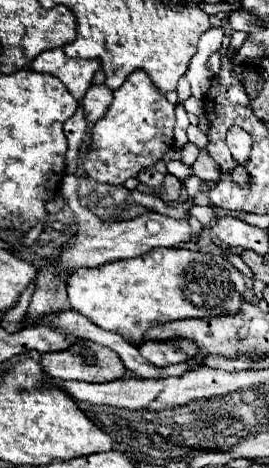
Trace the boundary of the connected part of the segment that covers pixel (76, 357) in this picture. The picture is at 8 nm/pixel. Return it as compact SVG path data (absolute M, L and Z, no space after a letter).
M77 341L69 349L57 353L43 353L41 365L45 373L53 379L77 379L87 383L105 383L123 379L125 365L121 357L109 347L95 345L91 341Z

